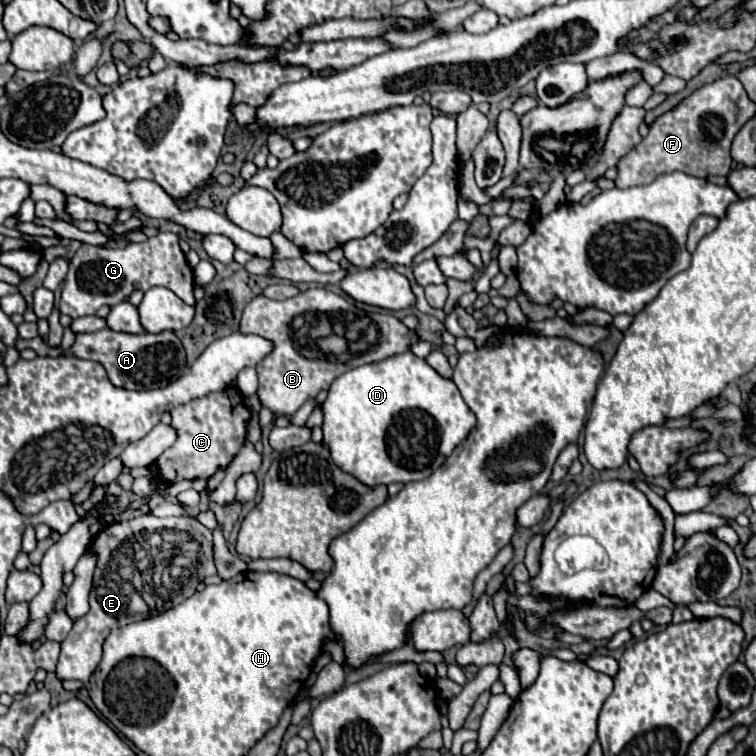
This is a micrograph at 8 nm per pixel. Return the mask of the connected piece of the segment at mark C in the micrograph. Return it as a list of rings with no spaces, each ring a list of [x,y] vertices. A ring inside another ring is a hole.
[[[228,387],[220,393],[208,393],[200,399],[192,399],[184,405],[172,407],[172,429],[176,429],[176,443],[168,447],[152,465],[156,467],[156,475],[152,483],[164,481],[168,485],[184,481],[184,479],[208,479],[216,471],[226,469],[232,459],[238,455],[246,441],[248,421],[252,417],[250,409],[244,403],[244,397],[238,389]]]

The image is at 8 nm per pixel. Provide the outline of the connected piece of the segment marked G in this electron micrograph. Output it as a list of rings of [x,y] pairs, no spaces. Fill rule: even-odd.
[[[158,233],[154,237],[148,237],[142,243],[126,243],[124,247],[104,247],[104,245],[82,245],[74,257],[70,259],[70,269],[68,275],[64,279],[62,285],[62,297],[60,297],[60,311],[70,315],[72,319],[82,317],[82,315],[94,315],[94,311],[98,311],[102,305],[116,305],[122,303],[130,297],[132,291],[140,289],[140,291],[148,291],[150,287],[168,287],[170,291],[174,291],[184,303],[188,305],[196,305],[194,299],[194,271],[190,277],[190,265],[184,257],[184,253],[178,247],[178,235],[174,233]]]

